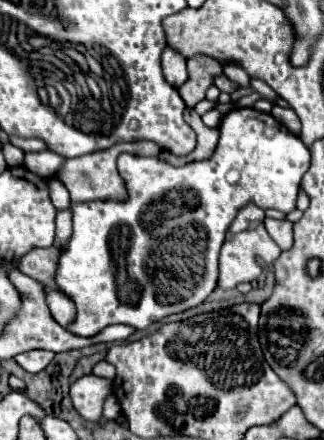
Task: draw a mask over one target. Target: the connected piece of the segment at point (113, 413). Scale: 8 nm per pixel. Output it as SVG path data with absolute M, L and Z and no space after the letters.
M110 394L110 396L106 398L106 402L104 402L104 418L106 418L106 420L118 420L120 416L122 416L122 408L120 408L116 396Z

